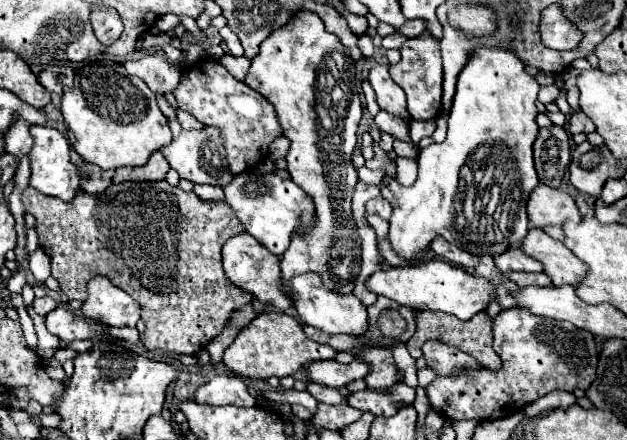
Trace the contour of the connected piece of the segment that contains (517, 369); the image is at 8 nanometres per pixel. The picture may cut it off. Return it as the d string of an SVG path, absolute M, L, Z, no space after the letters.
M524 308L502 310L494 318L494 350L500 354L500 358L504 362L500 370L480 368L476 372L466 372L464 376L458 376L458 378L438 378L426 388L428 400L432 402L432 408L438 414L442 414L444 418L452 418L452 420L474 418L478 422L504 418L508 414L516 414L520 408L546 396L548 392L554 392L554 390L574 392L576 388L588 390L596 378L596 366L600 360L594 334L590 334L588 330L580 330L580 328L572 326L570 322L538 318Z

